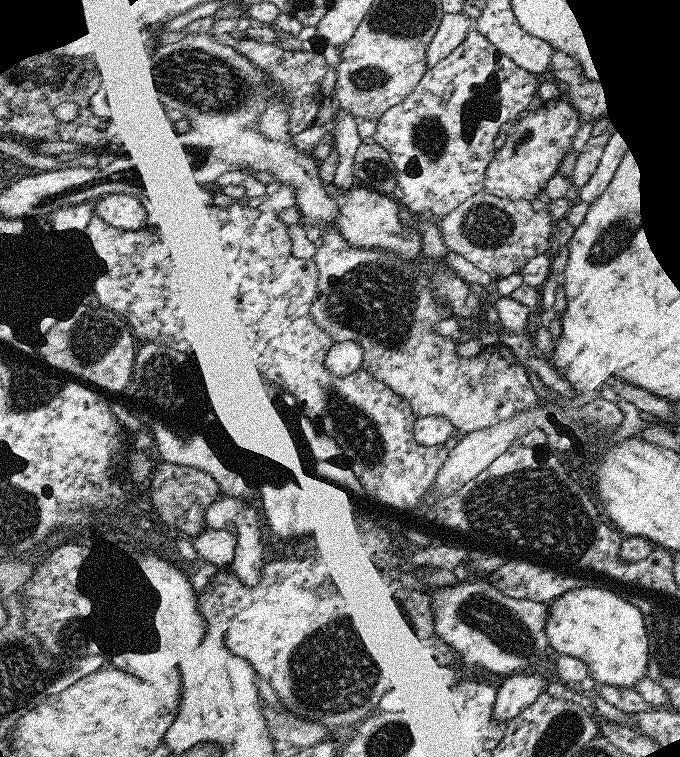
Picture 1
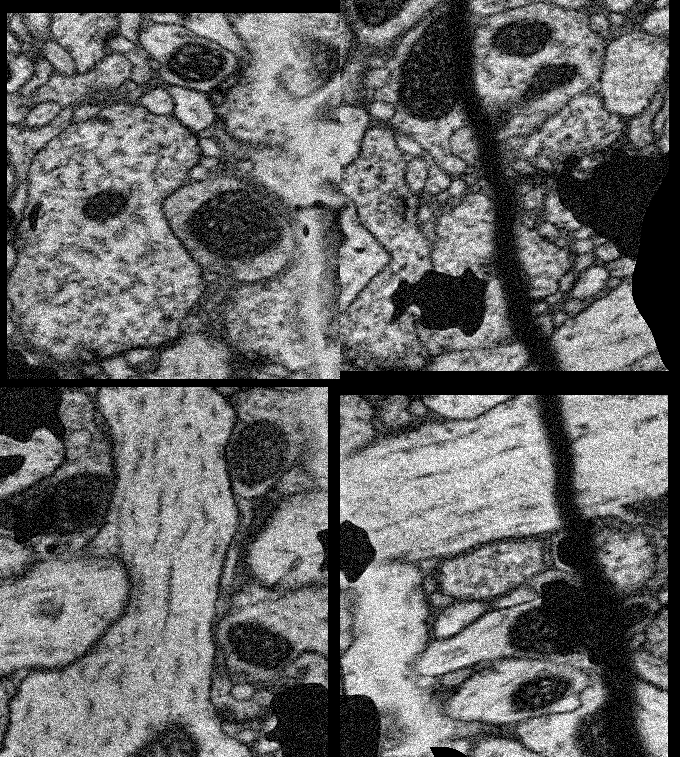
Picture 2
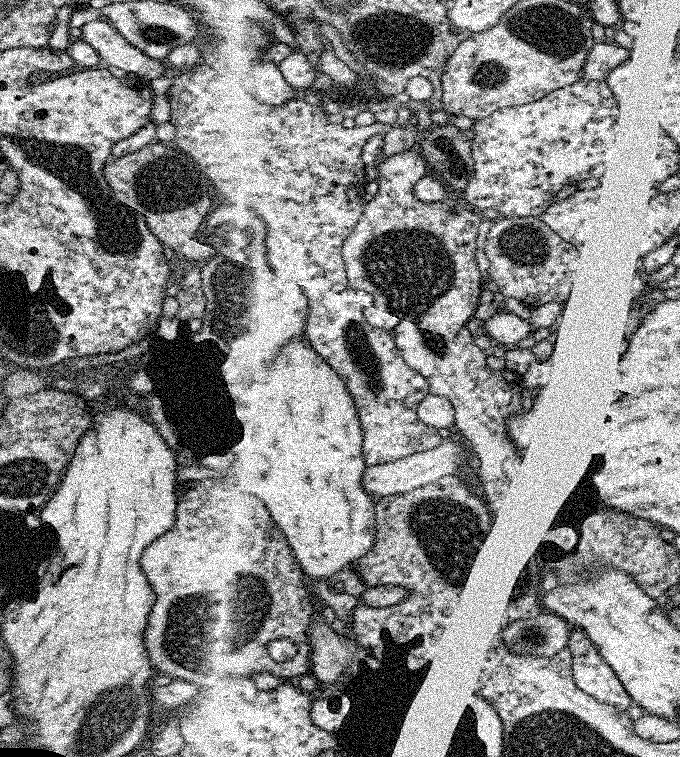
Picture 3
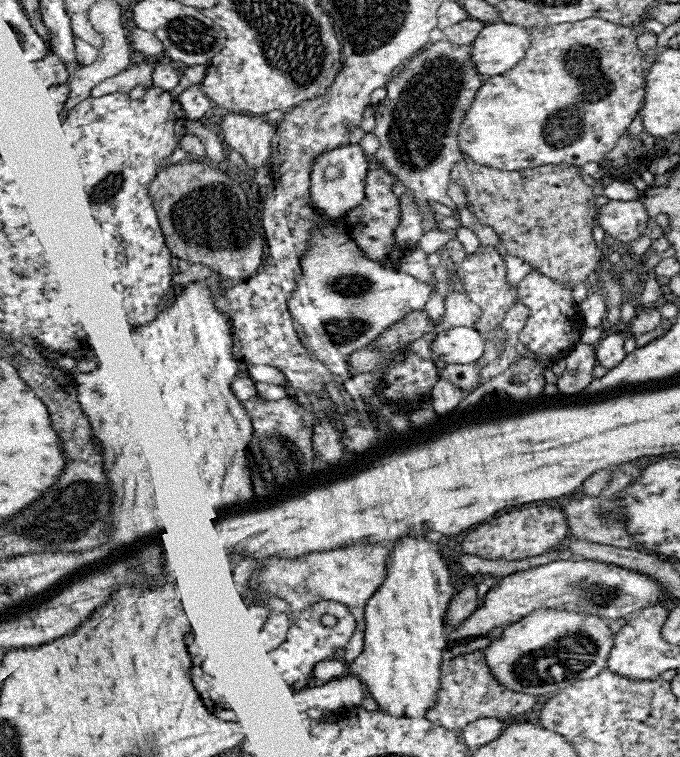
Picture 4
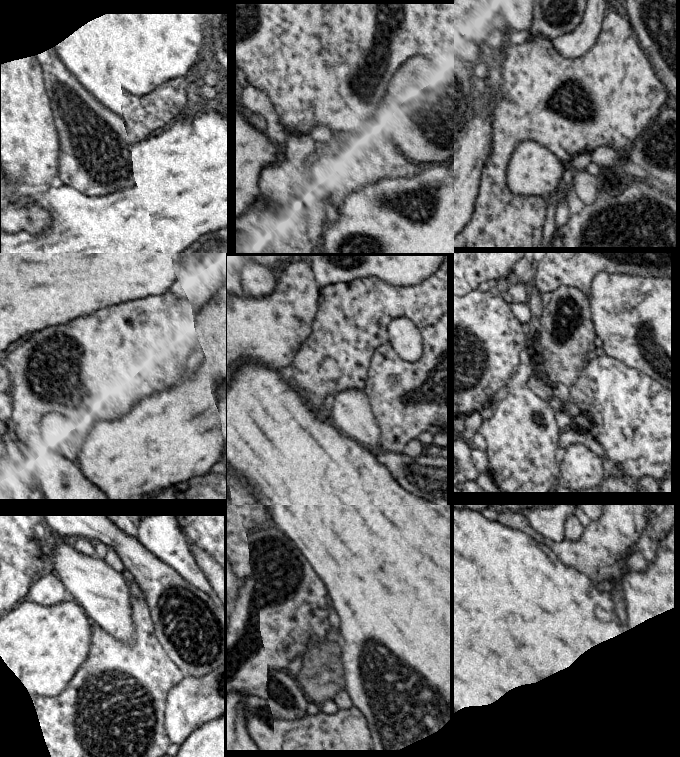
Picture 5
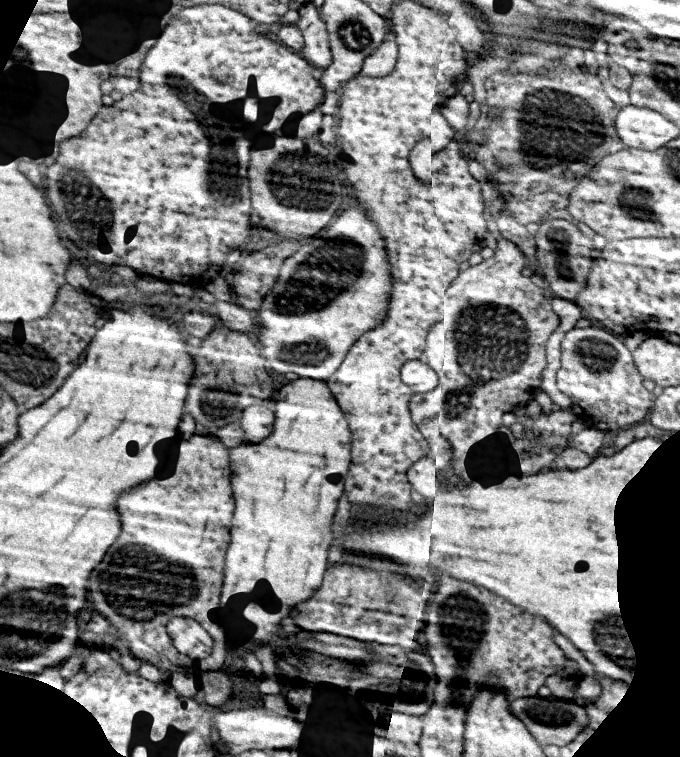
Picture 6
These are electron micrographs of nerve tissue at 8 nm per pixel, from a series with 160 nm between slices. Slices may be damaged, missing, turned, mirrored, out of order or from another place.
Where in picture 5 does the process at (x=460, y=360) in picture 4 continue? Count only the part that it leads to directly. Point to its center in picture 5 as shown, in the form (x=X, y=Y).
(x=403, y=337)

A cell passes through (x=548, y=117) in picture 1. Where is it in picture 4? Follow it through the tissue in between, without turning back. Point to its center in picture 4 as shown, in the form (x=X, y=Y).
(x=622, y=220)

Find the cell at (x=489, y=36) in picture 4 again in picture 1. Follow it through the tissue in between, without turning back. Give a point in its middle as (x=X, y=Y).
(x=339, y=24)

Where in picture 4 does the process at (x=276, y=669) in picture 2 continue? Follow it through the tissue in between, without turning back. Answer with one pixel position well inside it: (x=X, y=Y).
(x=353, y=577)

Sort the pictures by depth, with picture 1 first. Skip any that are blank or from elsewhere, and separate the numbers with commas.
1, 3, 6, 5, 2, 4

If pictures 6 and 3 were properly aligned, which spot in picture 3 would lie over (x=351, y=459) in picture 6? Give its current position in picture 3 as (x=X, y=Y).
(x=361, y=418)

